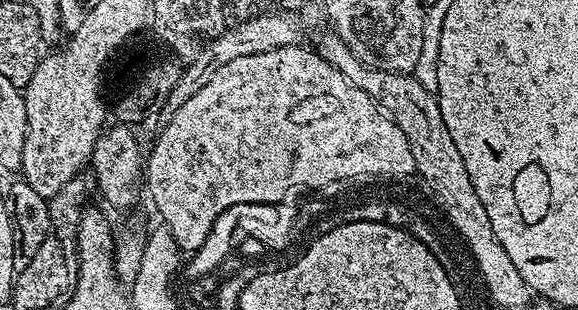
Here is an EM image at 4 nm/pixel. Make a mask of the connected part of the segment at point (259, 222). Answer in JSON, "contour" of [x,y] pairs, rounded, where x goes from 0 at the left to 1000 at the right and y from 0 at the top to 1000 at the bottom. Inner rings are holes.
{"contour":[[[493,648],[478,658],[450,658],[450,655],[408,655],[401,668],[394,668],[382,684],[372,706],[367,742],[360,752],[360,768],[346,790],[336,819],[324,839],[320,852],[320,877],[336,871],[349,871],[379,845],[384,813],[396,823],[403,819],[405,797],[394,784],[394,758],[405,787],[415,790],[422,777],[441,771],[443,784],[458,787],[465,806],[481,810],[481,803],[495,800],[512,739],[512,706],[516,700],[514,674],[505,661],[507,652]]]}

